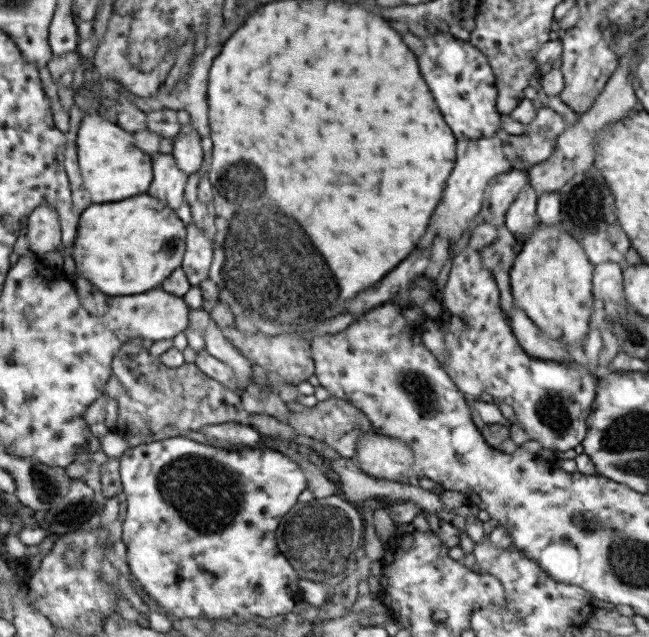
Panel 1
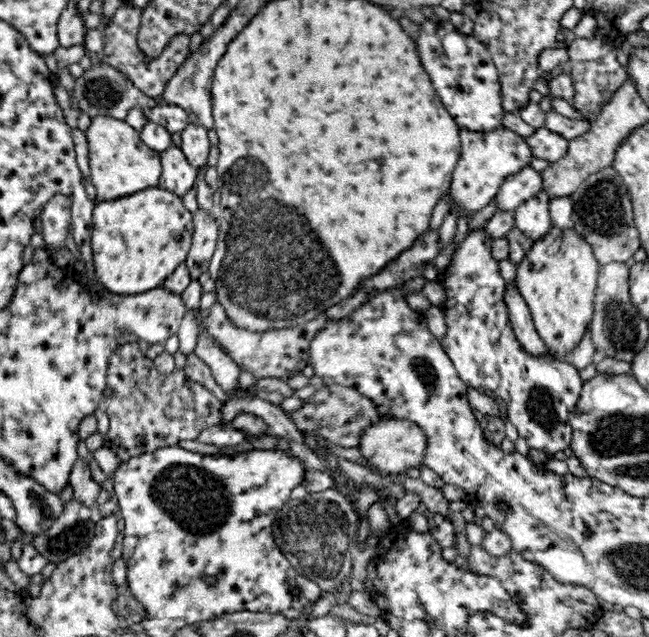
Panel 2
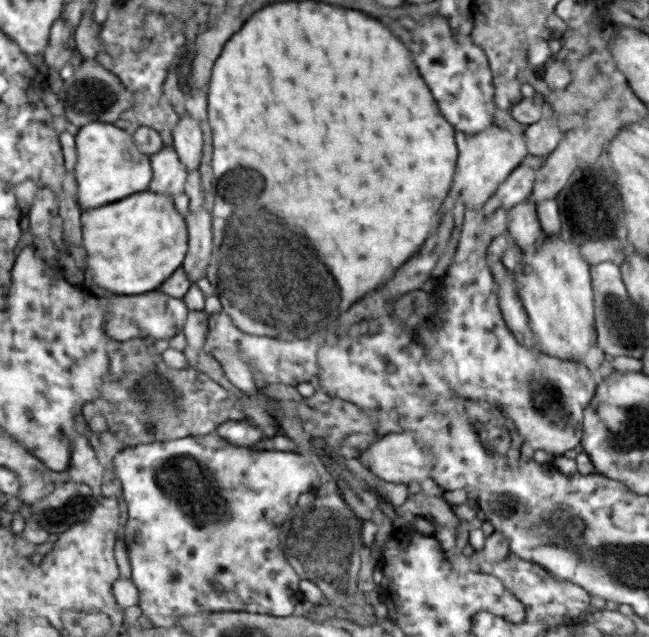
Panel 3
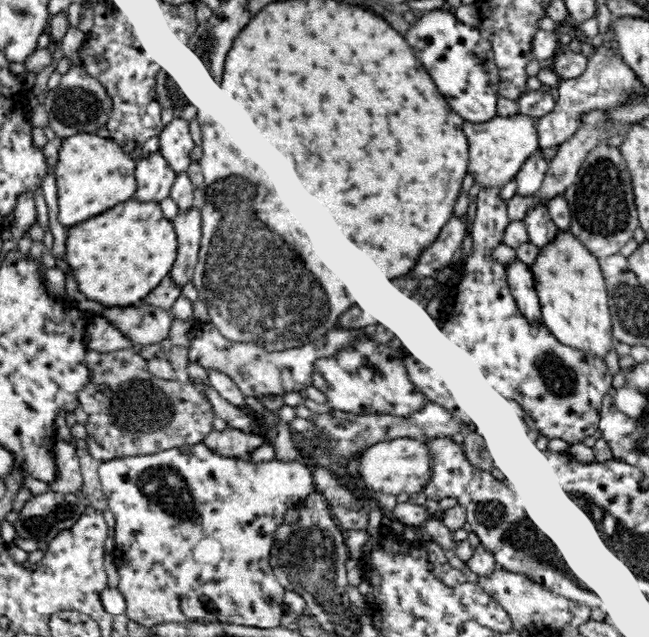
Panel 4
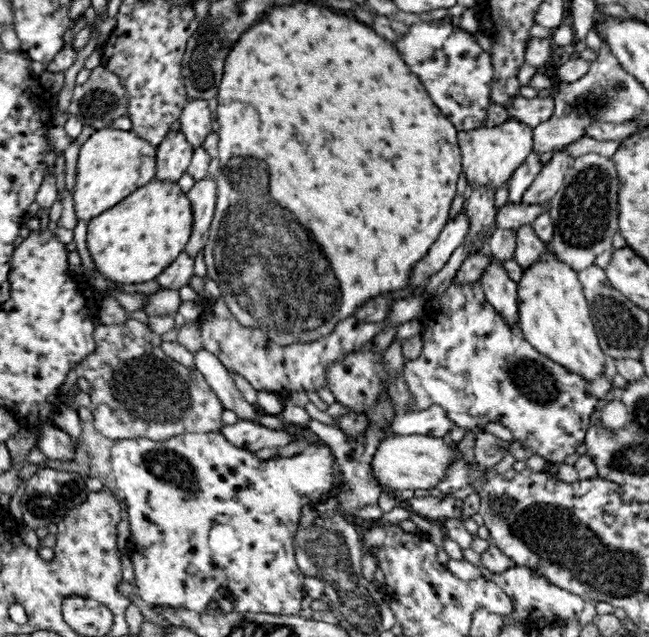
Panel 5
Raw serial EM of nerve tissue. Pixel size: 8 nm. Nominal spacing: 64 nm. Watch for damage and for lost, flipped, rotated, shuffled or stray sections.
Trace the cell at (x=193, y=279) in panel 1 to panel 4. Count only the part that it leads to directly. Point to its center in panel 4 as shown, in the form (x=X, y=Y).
(x=188, y=226)

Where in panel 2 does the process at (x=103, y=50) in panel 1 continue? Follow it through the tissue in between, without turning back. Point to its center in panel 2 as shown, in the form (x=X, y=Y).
(x=121, y=51)

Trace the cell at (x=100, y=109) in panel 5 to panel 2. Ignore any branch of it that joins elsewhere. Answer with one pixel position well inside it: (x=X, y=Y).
(x=103, y=91)

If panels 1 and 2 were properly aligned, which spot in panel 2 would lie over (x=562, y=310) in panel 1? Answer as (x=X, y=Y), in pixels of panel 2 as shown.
(x=562, y=309)

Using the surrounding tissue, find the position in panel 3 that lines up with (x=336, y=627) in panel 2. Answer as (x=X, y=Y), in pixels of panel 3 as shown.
(x=342, y=630)

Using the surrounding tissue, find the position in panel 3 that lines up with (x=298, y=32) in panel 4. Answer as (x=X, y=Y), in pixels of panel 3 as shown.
(x=290, y=38)

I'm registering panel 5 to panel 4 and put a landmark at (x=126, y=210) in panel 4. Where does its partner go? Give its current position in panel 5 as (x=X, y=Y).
(x=145, y=194)

